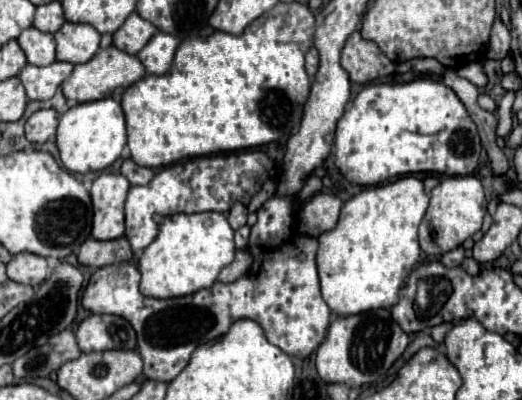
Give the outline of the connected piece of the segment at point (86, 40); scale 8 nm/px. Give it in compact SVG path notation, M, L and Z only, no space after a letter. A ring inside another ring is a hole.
M64 23L56 33L56 59L72 65L90 61L100 45L100 33L92 25Z

